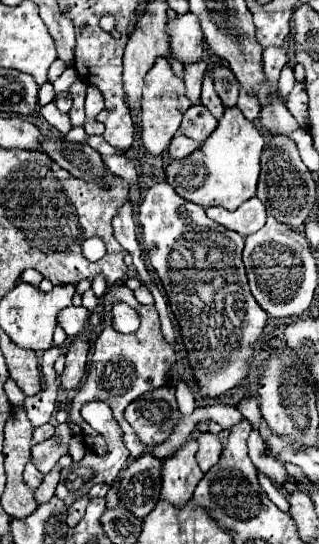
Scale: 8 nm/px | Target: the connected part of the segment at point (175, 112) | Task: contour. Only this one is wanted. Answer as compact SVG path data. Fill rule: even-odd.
M159 57L152 69L146 73L142 90L142 115L140 115L140 133L142 143L152 155L160 155L170 145L176 129L180 127L182 115L192 103L186 97L184 81L180 81L172 69L166 57Z

